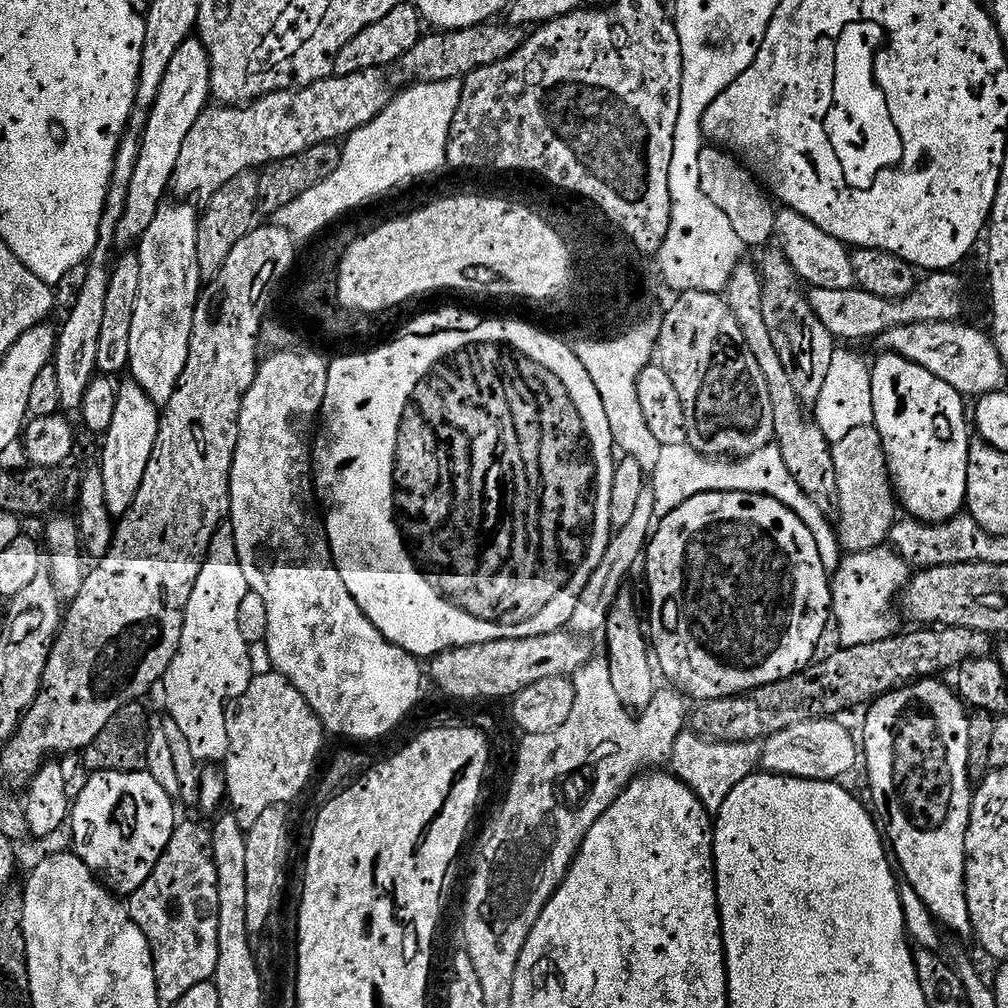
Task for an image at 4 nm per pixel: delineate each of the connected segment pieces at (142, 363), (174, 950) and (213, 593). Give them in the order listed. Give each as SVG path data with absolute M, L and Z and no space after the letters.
M188 202L180 204L167 203L161 211L146 243L138 250L142 266L142 286L138 294L138 302L134 306L134 322L130 324L130 342L128 343L127 367L132 367L131 375L147 390L148 395L158 406L166 405L174 394L178 382L186 370L184 352L190 354L190 338L188 324L194 326L196 311L192 308L192 300L201 303L200 291L200 224L201 217L191 208Z
M192 818L177 823L162 858L158 858L154 874L126 900L128 913L152 943L156 981L160 983L160 1002L164 1006L175 1006L176 996L181 999L180 992L188 984L198 986L196 980L208 983L204 976L212 980L208 972L216 975L212 964L218 966L220 957L220 887L214 850L208 852L212 829L204 832L207 826L206 823L203 828L192 828Z
M231 523L221 524L214 534L208 556L204 559L202 570L198 574L198 582L194 582L194 590L190 594L190 602L184 611L182 638L176 651L174 662L166 670L162 681L164 688L164 704L176 723L182 739L188 743L188 752L196 760L224 760L228 755L230 734L230 708L228 703L239 701L242 694L250 686L254 669L252 669L253 649L242 636L242 626L238 626L238 610L242 610L242 598L249 591L246 574L242 574L242 566L238 558L238 550L234 542L234 530Z

